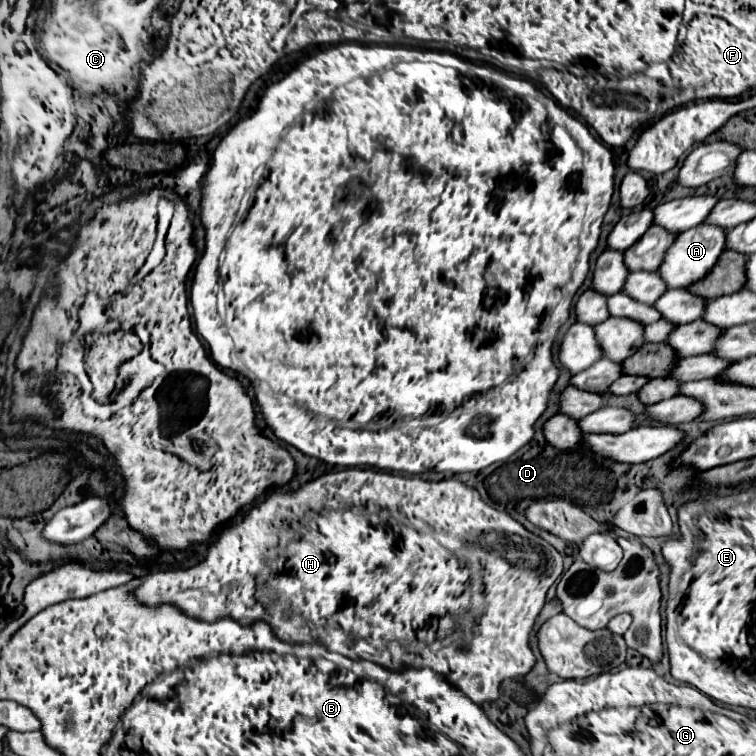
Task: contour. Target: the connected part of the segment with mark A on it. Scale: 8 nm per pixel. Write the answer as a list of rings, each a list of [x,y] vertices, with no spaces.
[[[700,224],[698,228],[690,228],[686,232],[682,232],[678,236],[678,240],[670,246],[670,250],[664,256],[662,266],[658,268],[658,272],[662,276],[666,276],[666,282],[670,282],[670,288],[678,288],[678,286],[692,286],[700,280],[704,280],[712,268],[716,266],[716,262],[720,260],[722,252],[726,252],[726,236],[730,230],[720,228],[716,224]]]

